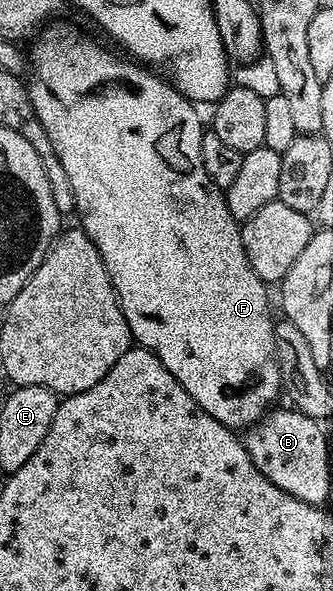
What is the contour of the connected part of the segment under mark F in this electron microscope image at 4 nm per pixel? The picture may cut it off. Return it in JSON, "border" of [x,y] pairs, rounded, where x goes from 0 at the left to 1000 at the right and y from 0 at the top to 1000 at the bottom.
{"border":[[[150,37],[96,68],[102,73],[87,86],[87,113],[99,118],[99,129],[81,134],[81,146],[105,198],[117,198],[117,212],[129,212],[141,239],[153,239],[165,266],[177,266],[177,274],[201,293],[201,306],[213,306],[225,364],[228,369],[243,369],[240,389],[255,391],[261,401],[273,401],[285,421],[297,421],[297,435],[309,435],[321,469],[333,469],[333,482],[369,523],[369,536],[381,536],[387,562],[402,575],[420,585],[438,587],[456,601],[477,604],[489,624],[502,624],[502,631],[514,631],[514,638],[526,638],[526,645],[538,645],[538,651],[550,651],[550,658],[574,665],[598,692],[634,699],[634,706],[646,706],[646,712],[670,719],[703,726],[745,726],[790,707],[796,697],[835,680],[847,667],[844,633],[826,604],[826,535],[808,528],[811,487],[784,474],[778,462],[754,455],[754,442],[742,442],[742,428],[730,428],[715,372],[694,367],[694,354],[682,354],[667,318],[649,316],[622,299],[622,286],[610,286],[610,213],[604,215],[604,201],[592,196],[595,183],[541,161],[517,140],[462,124],[444,112],[384,98],[348,100],[321,81],[300,80],[285,68],[264,66],[255,59],[240,59],[213,41],[183,37]]]}

